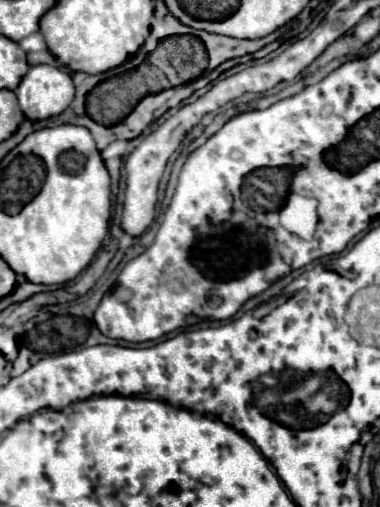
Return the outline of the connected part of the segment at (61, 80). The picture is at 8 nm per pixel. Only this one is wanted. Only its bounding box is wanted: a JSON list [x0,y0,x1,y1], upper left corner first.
[16,65,74,121]

